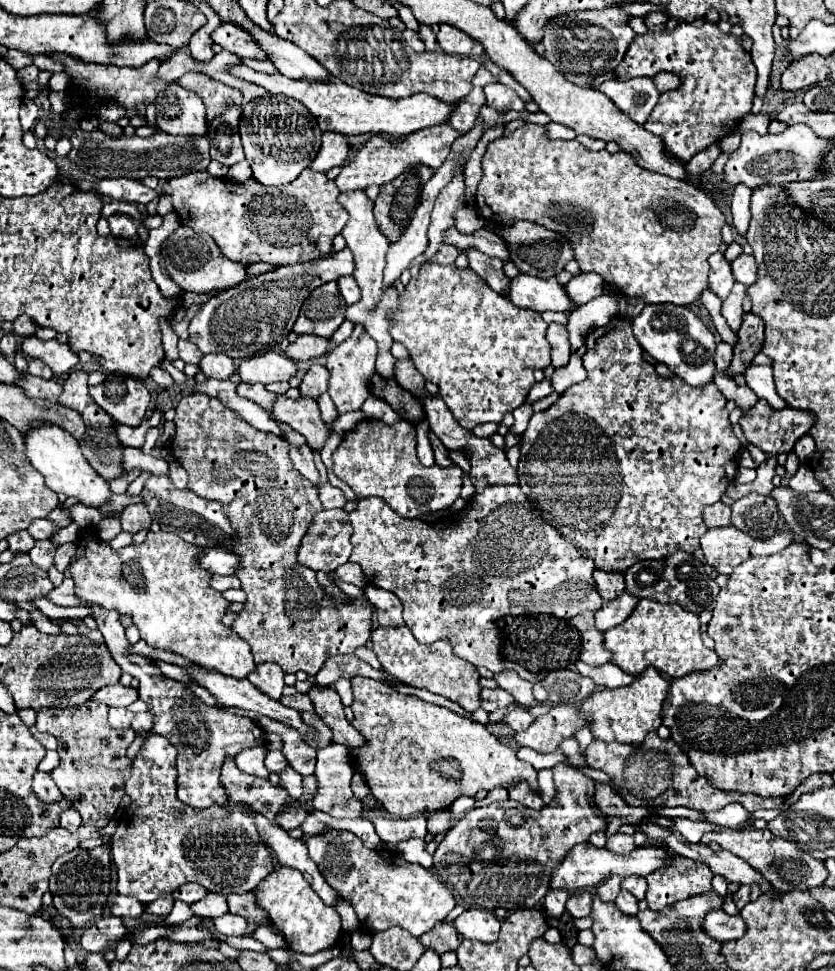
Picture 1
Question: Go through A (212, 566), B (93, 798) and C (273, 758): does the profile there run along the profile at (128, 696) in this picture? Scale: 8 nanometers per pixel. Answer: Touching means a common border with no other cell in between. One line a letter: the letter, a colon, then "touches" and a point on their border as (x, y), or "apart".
A: apart
B: touches (99, 702)
C: apart

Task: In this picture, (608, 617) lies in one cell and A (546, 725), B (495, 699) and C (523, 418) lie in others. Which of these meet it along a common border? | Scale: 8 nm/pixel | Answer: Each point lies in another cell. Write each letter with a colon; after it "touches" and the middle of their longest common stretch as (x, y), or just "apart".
A: apart
B: apart
C: apart

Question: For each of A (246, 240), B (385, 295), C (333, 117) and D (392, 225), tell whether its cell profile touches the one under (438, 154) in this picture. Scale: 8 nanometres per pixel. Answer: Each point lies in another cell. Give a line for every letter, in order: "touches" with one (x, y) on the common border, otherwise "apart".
A: touches (337, 186)
B: touches (352, 190)
C: touches (424, 128)
D: touches (406, 171)

